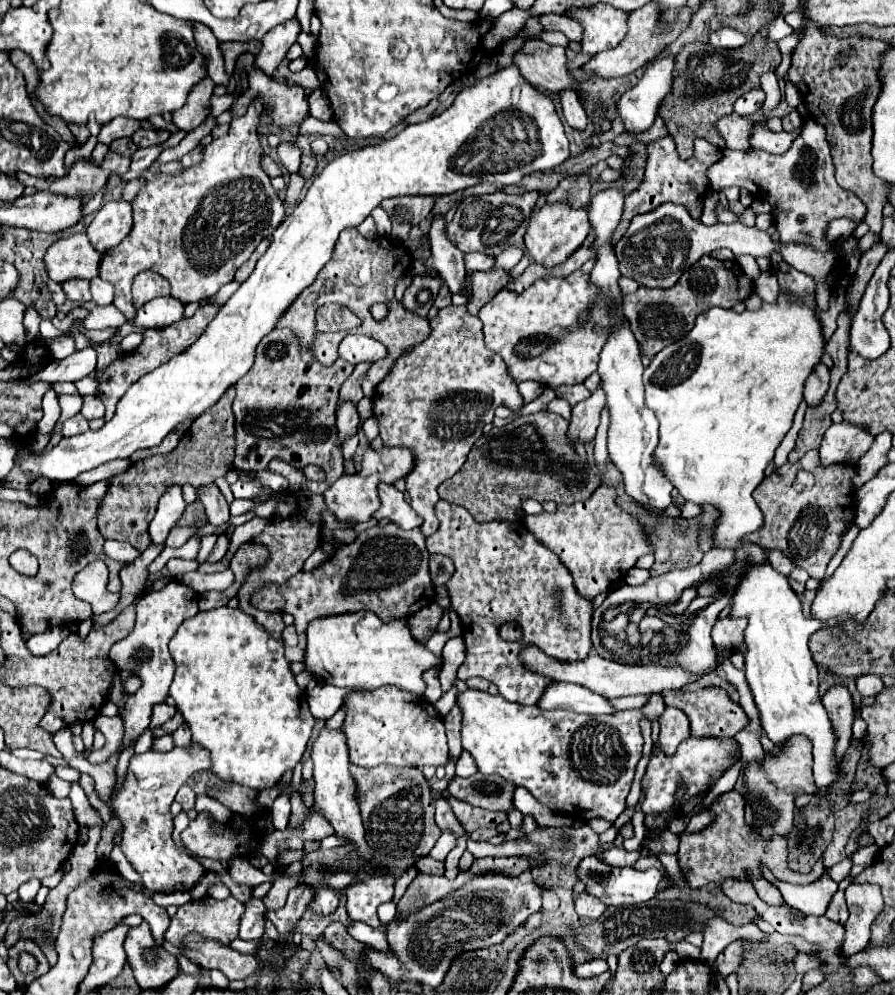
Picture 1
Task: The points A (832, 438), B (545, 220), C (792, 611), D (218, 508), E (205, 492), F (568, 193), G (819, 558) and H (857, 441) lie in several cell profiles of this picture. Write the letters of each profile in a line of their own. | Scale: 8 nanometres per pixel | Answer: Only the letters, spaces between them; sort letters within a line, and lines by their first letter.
A H
B
C
D E
F
G

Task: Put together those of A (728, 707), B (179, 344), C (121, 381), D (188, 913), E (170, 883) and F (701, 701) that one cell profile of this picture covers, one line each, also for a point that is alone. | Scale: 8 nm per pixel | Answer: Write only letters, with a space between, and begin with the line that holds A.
A F
B C
D
E

